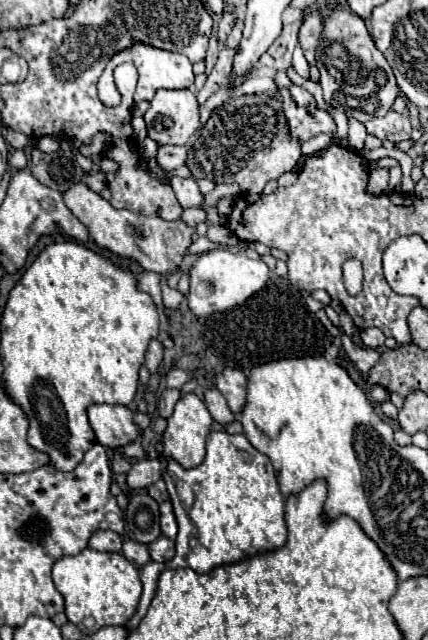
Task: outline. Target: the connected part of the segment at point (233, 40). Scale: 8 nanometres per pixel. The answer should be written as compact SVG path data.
M237 19L233 31L229 33L229 37L227 37L227 41L225 41L225 47L235 49L235 47L239 45L239 39L241 39L241 27L243 27L243 19Z

